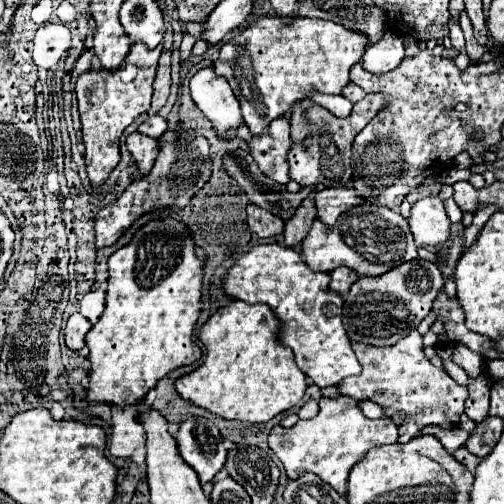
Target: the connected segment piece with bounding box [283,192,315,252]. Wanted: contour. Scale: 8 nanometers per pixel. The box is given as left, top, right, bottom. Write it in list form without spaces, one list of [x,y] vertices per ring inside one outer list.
[[[311,192],[311,198],[305,200],[305,204],[301,204],[301,208],[297,208],[295,216],[291,220],[285,222],[285,232],[283,232],[283,242],[285,246],[301,252],[301,242],[303,238],[307,236],[311,224],[313,224],[313,216],[315,216],[315,208],[313,208],[313,194]]]

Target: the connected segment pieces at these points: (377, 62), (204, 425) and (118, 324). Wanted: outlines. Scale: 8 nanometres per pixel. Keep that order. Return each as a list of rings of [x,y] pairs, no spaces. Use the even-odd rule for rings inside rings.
[[[387,30],[377,44],[367,46],[361,64],[371,74],[385,74],[397,68],[397,64],[401,64],[403,58],[403,38],[393,30]]]
[[[189,418],[189,420],[185,420],[179,426],[179,434],[177,434],[179,454],[197,472],[201,484],[211,482],[215,478],[215,474],[225,466],[227,450],[223,446],[223,442],[219,442],[219,440],[221,440],[219,428],[211,420],[205,420],[205,418]]]
[[[173,214],[165,220],[151,220],[135,234],[131,244],[111,254],[105,312],[85,336],[85,344],[89,348],[87,360],[91,364],[87,400],[121,408],[133,406],[141,402],[169,372],[189,366],[201,358],[201,348],[193,342],[193,328],[201,310],[203,260],[197,258],[193,246],[195,244],[185,224]]]

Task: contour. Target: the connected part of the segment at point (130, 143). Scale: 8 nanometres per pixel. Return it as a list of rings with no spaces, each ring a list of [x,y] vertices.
[[[133,132],[133,134],[127,136],[127,148],[133,154],[135,164],[139,166],[141,176],[149,174],[151,168],[153,168],[155,158],[159,154],[159,142],[155,138],[149,138],[149,136],[143,136],[139,132]]]

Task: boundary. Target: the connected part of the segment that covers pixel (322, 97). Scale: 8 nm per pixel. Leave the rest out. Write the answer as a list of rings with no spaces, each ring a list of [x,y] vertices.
[[[315,92],[315,94],[311,96],[311,100],[315,100],[319,106],[327,108],[329,112],[333,112],[333,116],[339,116],[339,118],[349,116],[349,112],[351,112],[351,108],[353,108],[351,102],[349,102],[347,98],[343,98],[343,96],[329,96],[329,94]]]

